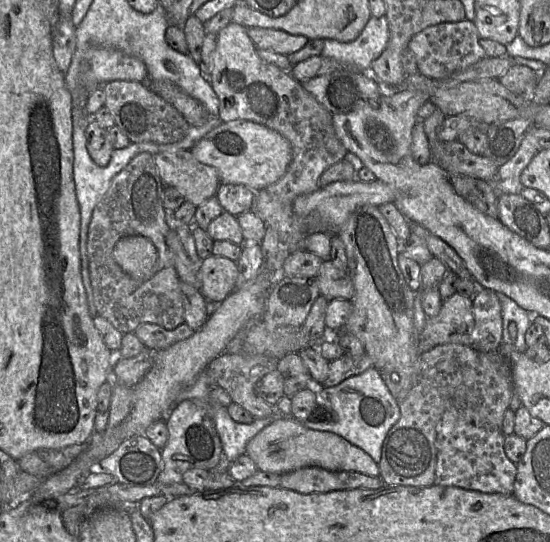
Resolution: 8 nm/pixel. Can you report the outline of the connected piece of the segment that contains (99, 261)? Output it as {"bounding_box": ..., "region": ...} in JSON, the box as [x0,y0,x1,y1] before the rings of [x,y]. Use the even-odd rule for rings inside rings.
{"bounding_box":[87,153,185,334],"region":[[[139,153],[113,178],[106,194],[94,208],[89,224],[87,255],[97,316],[107,319],[123,334],[134,332],[143,323],[173,330],[185,322],[181,280],[166,241],[172,220],[163,203],[165,186],[154,155]],[[129,235],[149,238],[158,251],[156,272],[145,281],[129,276],[113,257],[116,243]]]}

